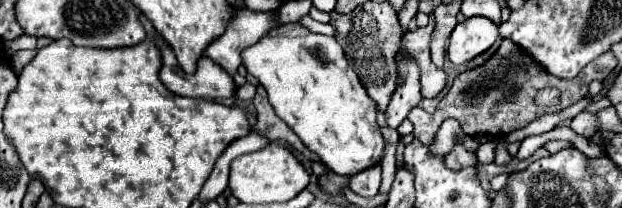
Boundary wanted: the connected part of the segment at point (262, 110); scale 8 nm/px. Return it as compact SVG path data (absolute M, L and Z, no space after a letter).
M257 86L257 96L253 100L255 108L257 108L257 126L255 126L255 132L265 136L267 140L283 140L287 144L291 144L295 150L299 150L305 158L311 158L311 160L319 160L313 152L309 152L303 142L295 136L295 132L275 114L273 106L269 104L267 100L267 92L263 86Z

